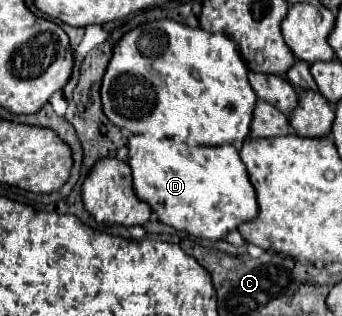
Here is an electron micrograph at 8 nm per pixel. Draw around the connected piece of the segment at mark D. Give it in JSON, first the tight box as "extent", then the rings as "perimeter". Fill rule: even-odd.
{"extent":[127,133,257,239],"perimeter":[[[141,133],[127,137],[127,165],[131,167],[133,189],[141,201],[147,201],[151,209],[159,215],[159,221],[171,225],[179,231],[187,231],[203,239],[223,239],[229,231],[235,231],[241,223],[257,217],[255,189],[247,177],[247,169],[239,157],[235,145],[187,145],[175,139],[159,137],[155,133]]]}

